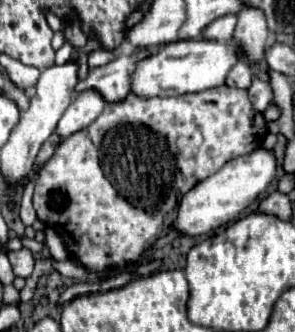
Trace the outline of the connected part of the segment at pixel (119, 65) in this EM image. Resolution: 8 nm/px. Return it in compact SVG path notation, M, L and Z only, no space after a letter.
M135 49L133 55L117 55L115 61L103 65L103 67L93 67L87 75L87 79L81 79L75 85L77 93L83 91L97 91L103 95L107 103L117 103L123 101L129 95L129 77L135 69L135 63L141 57L147 57L149 49Z

